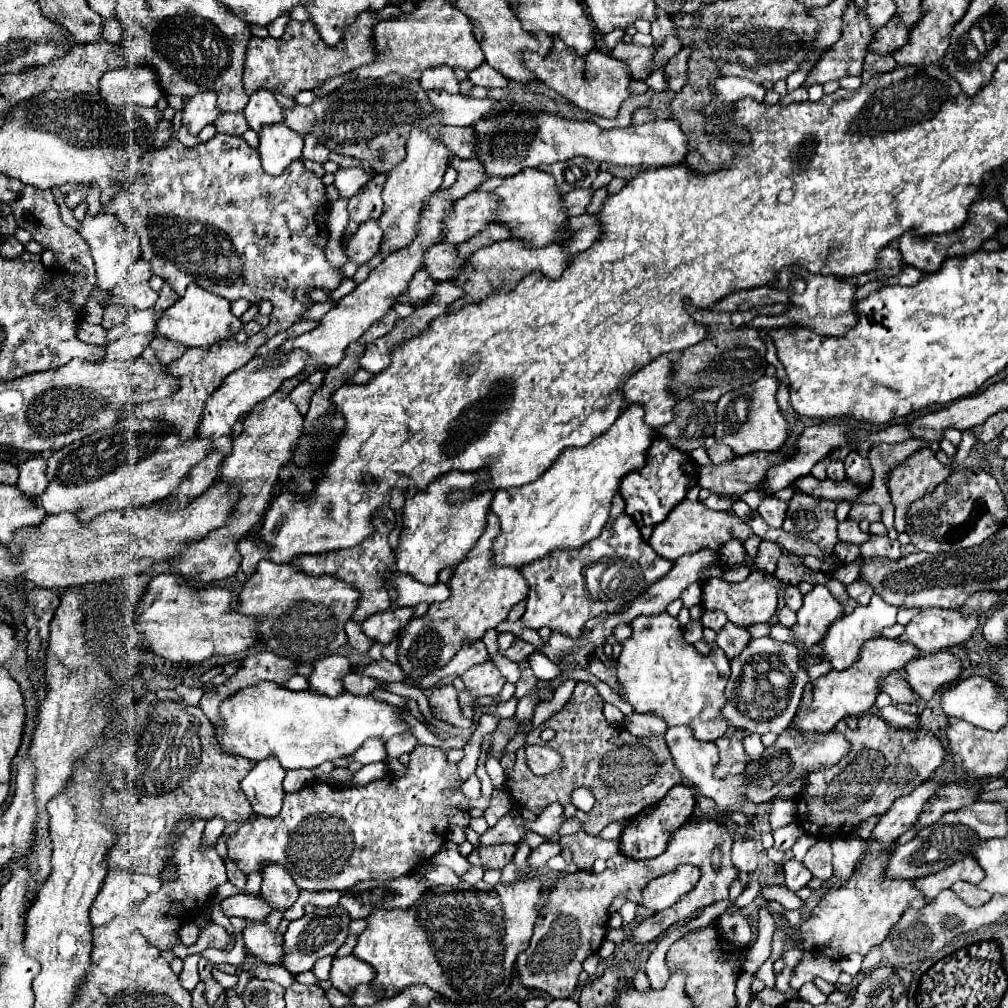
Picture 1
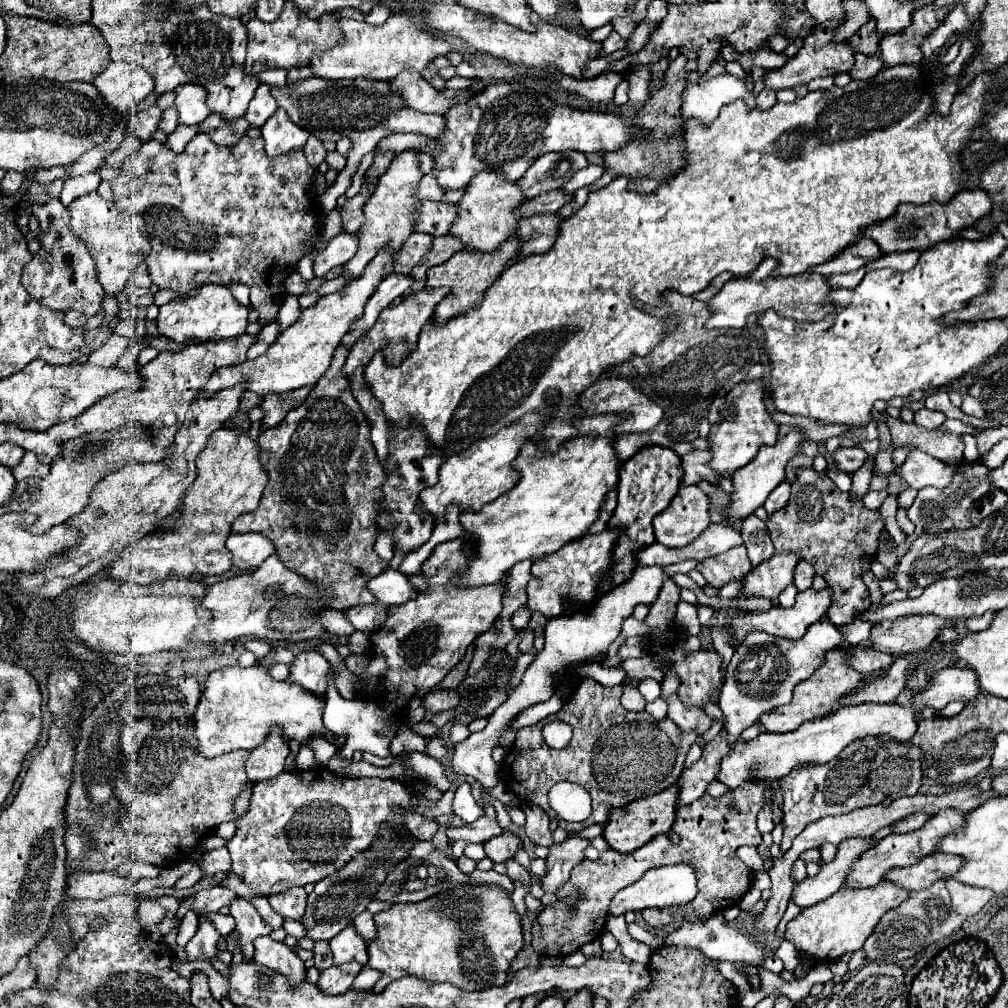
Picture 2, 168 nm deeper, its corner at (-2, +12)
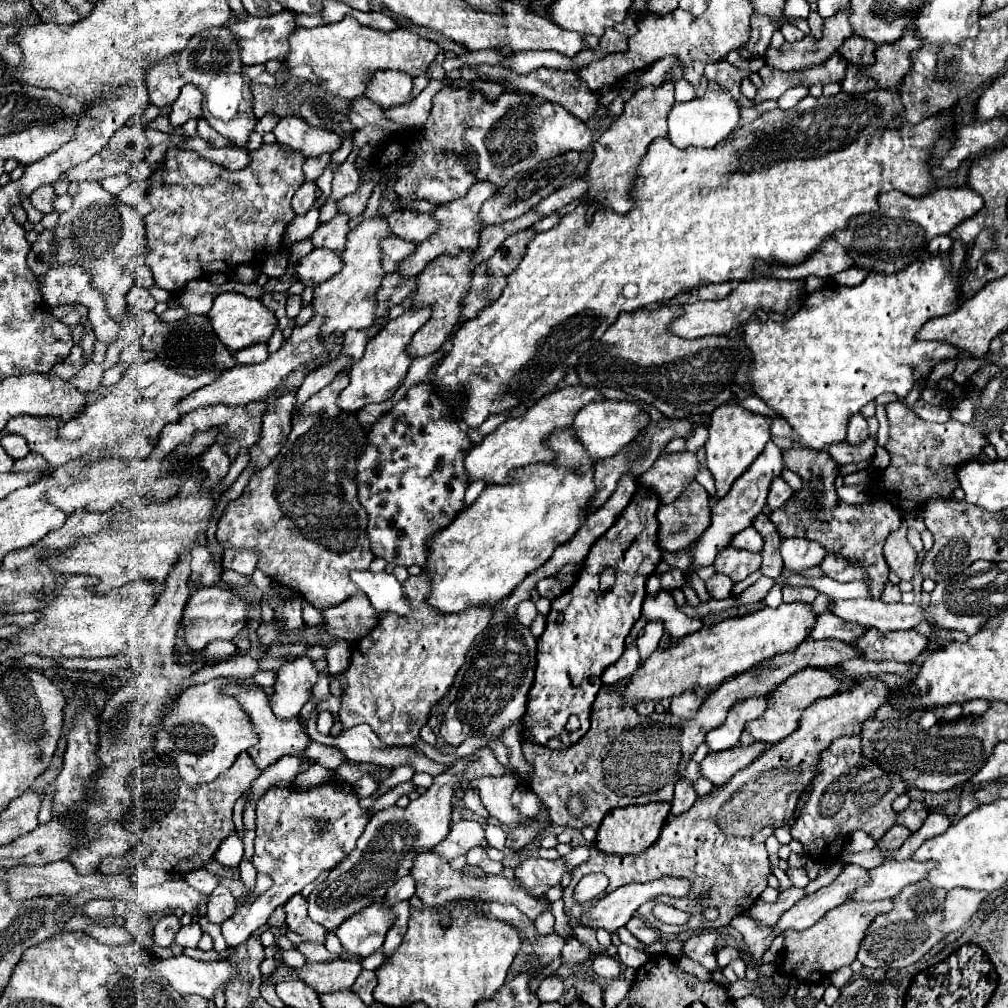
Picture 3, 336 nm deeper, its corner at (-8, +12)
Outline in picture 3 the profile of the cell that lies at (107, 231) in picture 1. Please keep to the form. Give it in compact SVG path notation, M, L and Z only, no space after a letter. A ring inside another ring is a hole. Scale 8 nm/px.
M79 183L73 195L73 207L61 213L55 233L55 261L75 261L75 265L83 265L87 273L91 273L93 285L103 293L111 317L121 321L135 269L147 255L141 215L131 205L125 205L115 195L107 193L99 183Z

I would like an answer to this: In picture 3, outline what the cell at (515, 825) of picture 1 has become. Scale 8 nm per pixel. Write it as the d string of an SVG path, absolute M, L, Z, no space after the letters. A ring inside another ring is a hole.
M477 821L453 823L451 833L447 835L447 841L443 841L443 845L439 845L439 849L435 849L435 851L443 853L443 857L453 861L459 855L467 855L467 851L471 847L481 845L485 841L483 837L485 837L485 829ZM445 851L447 851L447 855L445 855Z

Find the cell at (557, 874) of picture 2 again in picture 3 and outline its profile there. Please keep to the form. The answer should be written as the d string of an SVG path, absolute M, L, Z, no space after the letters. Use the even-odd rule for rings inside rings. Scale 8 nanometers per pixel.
M559 857L555 861L529 859L515 869L515 877L519 881L523 881L523 885L527 885L527 893L537 897L537 895L545 895L551 887L559 885L563 873L567 873L567 871L569 869L567 869L563 857Z

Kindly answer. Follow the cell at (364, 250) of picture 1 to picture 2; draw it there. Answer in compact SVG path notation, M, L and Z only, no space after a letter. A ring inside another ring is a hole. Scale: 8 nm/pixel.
M339 233L335 235L325 249L313 259L313 273L315 277L323 277L333 267L347 263L357 253L359 237L355 233Z

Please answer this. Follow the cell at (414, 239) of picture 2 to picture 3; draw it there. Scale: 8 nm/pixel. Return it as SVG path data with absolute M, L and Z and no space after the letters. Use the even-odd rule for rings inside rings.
M389 237L387 241L383 241L383 269L387 273L393 273L397 265L415 249L417 249L417 243L413 241L405 241L401 237Z

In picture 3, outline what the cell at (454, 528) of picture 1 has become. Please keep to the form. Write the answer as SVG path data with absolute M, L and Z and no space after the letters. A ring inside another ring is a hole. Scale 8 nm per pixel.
M561 387L555 393L549 393L547 397L539 399L521 417L509 417L503 425L499 425L493 433L489 433L479 445L473 445L471 451L467 453L465 471L467 471L469 483L485 481L495 485L501 485L501 483L507 485L513 481L513 477L509 475L513 469L521 469L539 461L549 461L553 455L549 449L543 449L543 437L547 437L547 433L553 433L553 429L571 427L575 413L583 405L599 397L603 395L593 387Z

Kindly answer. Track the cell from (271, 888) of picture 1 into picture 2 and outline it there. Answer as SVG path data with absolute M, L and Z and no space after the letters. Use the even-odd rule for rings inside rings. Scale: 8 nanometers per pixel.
M295 887L295 889L289 889L287 893L269 897L269 903L283 919L301 921L305 913L305 905L307 905L307 893L303 887Z

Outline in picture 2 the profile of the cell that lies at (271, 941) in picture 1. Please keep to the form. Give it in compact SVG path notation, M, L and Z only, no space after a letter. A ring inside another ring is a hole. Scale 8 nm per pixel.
M269 937L255 939L255 957L253 957L253 961L273 969L275 973L285 975L289 979L291 987L303 983L305 975L307 975L307 969L303 965L303 961L297 957L297 953L293 949L289 949L285 943L273 941Z

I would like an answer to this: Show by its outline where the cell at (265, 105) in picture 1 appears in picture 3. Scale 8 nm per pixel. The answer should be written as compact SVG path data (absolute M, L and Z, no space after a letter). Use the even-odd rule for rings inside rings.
M267 113L267 115L263 115L261 119L257 119L257 125L255 125L255 131L257 133L269 133L269 131L273 131L273 127L277 125L277 121L279 121L279 117L277 117L277 113Z

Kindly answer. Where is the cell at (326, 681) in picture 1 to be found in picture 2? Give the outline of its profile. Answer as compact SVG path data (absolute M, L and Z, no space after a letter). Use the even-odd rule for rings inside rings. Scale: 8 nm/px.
M305 651L295 655L287 681L297 683L309 693L317 693L321 697L325 695L327 689L327 671L329 671L329 661L325 657L321 657L315 651Z

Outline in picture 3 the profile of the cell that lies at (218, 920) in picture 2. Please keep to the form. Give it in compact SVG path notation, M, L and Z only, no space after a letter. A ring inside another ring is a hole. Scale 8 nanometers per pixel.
M321 783L307 791L295 787L273 787L257 803L257 837L253 867L257 873L269 875L273 885L261 893L255 901L243 905L233 917L221 923L223 937L229 945L241 945L247 937L263 927L275 907L283 905L295 893L301 893L305 885L315 881L321 871L331 871L355 849L361 837L369 811L359 805L359 793L349 783Z

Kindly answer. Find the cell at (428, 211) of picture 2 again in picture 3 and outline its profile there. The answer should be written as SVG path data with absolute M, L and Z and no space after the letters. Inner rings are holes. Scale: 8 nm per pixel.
M397 209L389 215L391 231L397 237L403 237L407 241L427 241L439 227L439 221L431 213L419 213L409 209Z

